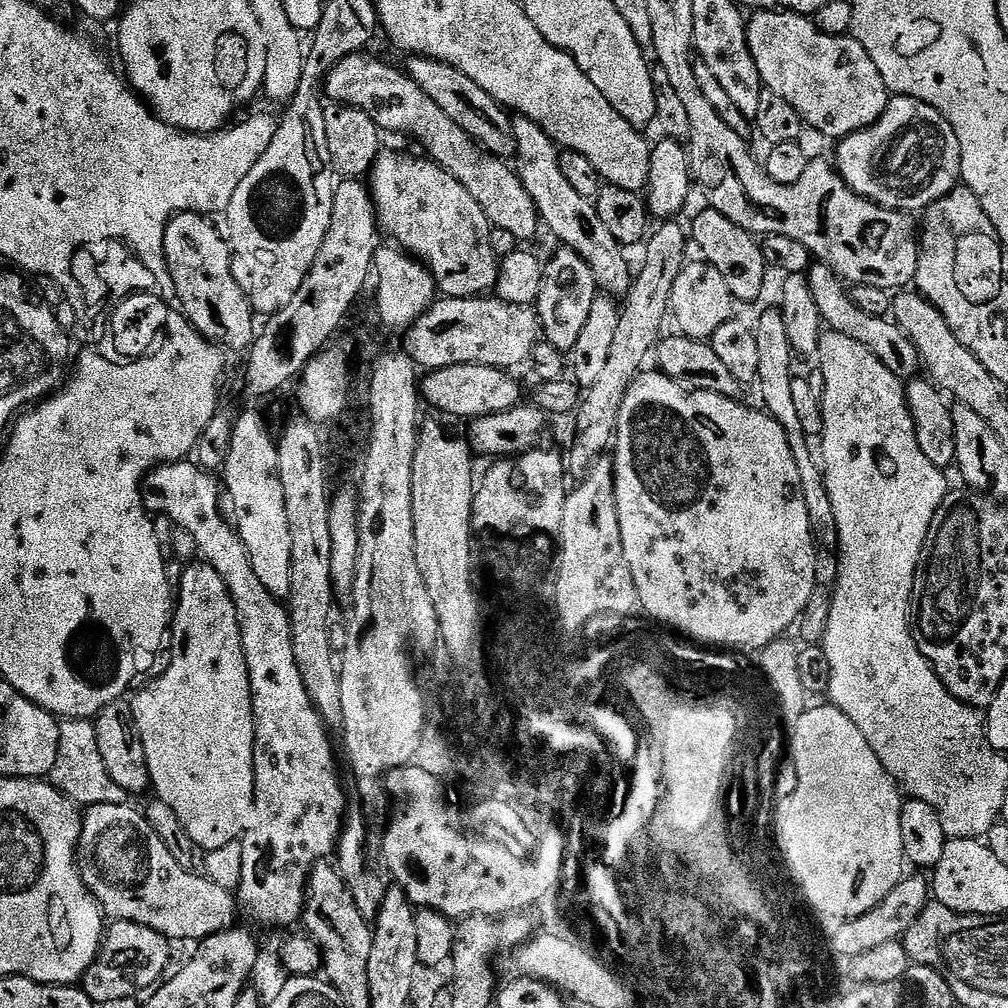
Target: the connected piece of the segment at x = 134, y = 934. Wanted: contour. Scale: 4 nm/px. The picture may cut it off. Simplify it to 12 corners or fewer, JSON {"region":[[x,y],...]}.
{"region":[[118,918],[82,977],[102,1006],[165,975],[171,943]]}

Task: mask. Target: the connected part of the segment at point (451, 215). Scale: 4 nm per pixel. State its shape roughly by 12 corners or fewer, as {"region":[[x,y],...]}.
{"region":[[382,149],[379,227],[441,277],[494,252],[453,172]]}

